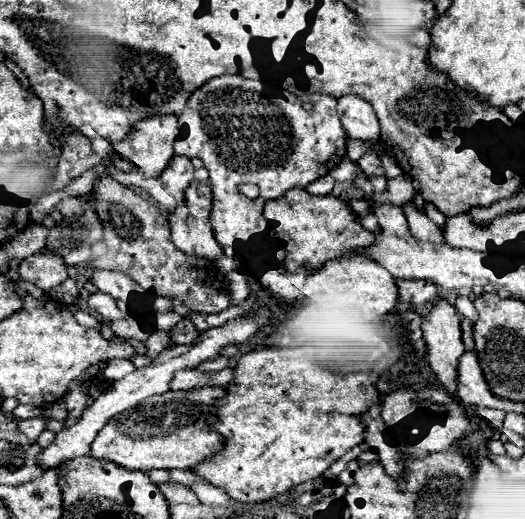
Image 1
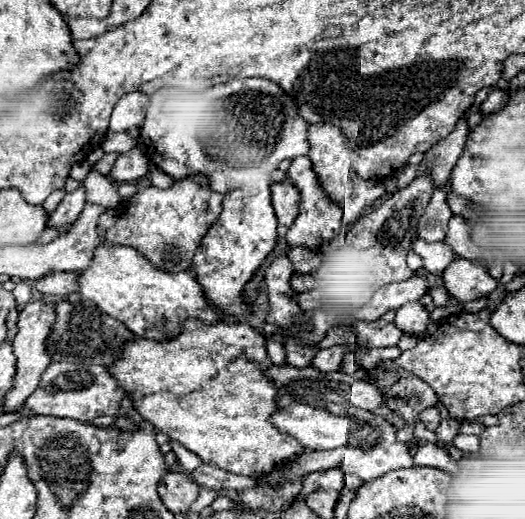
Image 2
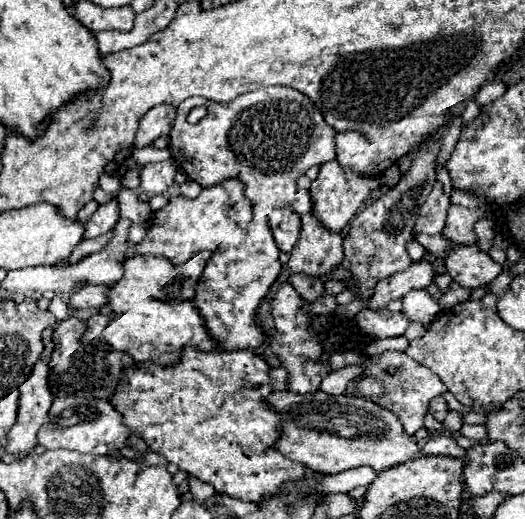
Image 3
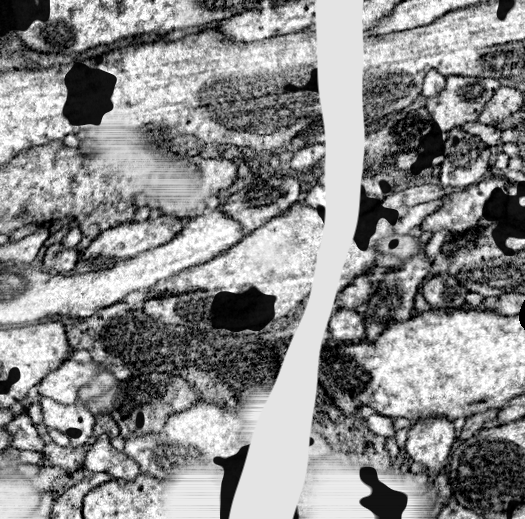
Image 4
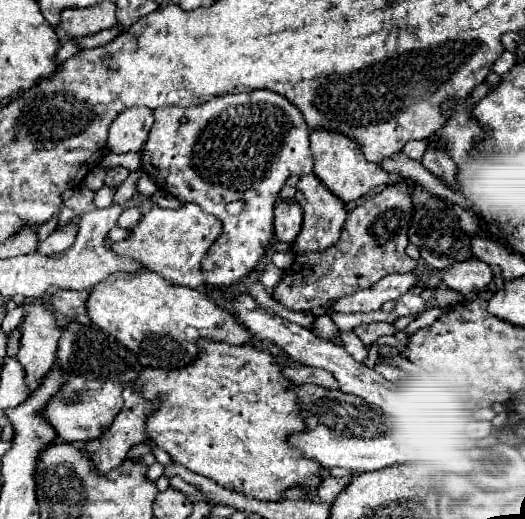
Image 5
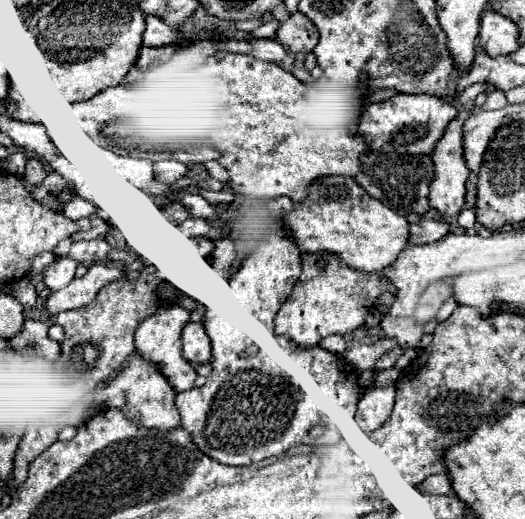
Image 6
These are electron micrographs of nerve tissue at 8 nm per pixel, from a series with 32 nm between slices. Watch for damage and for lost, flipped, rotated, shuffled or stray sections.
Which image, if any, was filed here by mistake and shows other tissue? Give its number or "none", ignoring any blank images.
4

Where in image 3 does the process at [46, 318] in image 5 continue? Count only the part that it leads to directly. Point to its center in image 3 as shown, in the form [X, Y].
[34, 399]

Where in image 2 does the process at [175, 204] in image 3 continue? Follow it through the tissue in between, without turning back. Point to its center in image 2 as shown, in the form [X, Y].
[166, 225]

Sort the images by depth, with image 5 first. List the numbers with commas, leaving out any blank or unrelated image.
5, 1, 6, 2, 3

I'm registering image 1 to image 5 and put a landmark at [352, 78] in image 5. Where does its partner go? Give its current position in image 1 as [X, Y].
[138, 59]

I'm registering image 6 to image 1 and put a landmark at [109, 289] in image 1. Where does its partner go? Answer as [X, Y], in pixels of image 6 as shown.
[67, 288]

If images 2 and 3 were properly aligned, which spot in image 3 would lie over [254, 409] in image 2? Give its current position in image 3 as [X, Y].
[263, 436]

